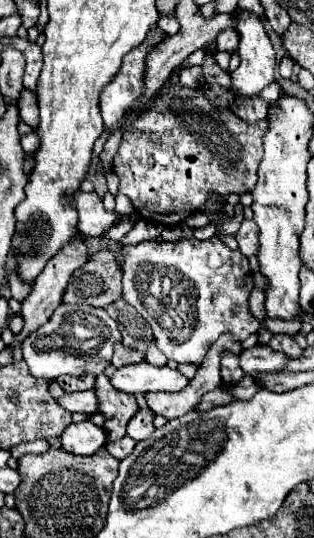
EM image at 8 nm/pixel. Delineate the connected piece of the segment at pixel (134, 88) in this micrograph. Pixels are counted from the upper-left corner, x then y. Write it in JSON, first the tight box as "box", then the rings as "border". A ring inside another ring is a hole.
{"box":[100,30,166,126],"border":[[[150,30],[148,38],[134,48],[132,52],[128,52],[124,56],[122,68],[120,72],[114,76],[114,80],[110,84],[106,84],[100,92],[100,114],[104,120],[104,126],[114,126],[132,106],[132,102],[136,102],[142,96],[144,90],[144,60],[146,54],[152,46],[156,46],[158,42],[162,42],[166,38],[166,34],[162,30]]]}

